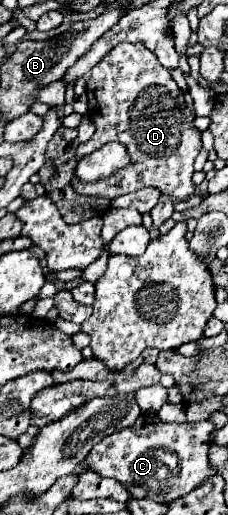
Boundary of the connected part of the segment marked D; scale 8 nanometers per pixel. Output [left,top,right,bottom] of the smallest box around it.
[71,43,201,201]

